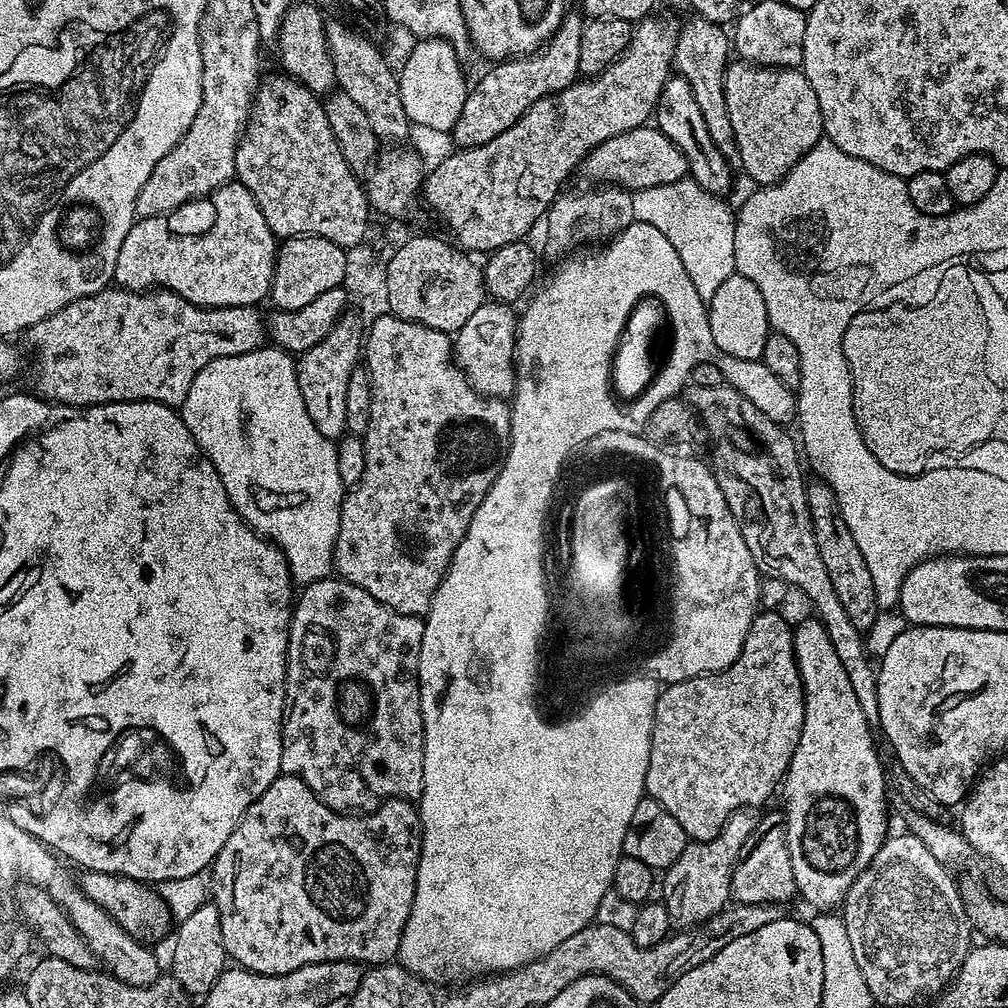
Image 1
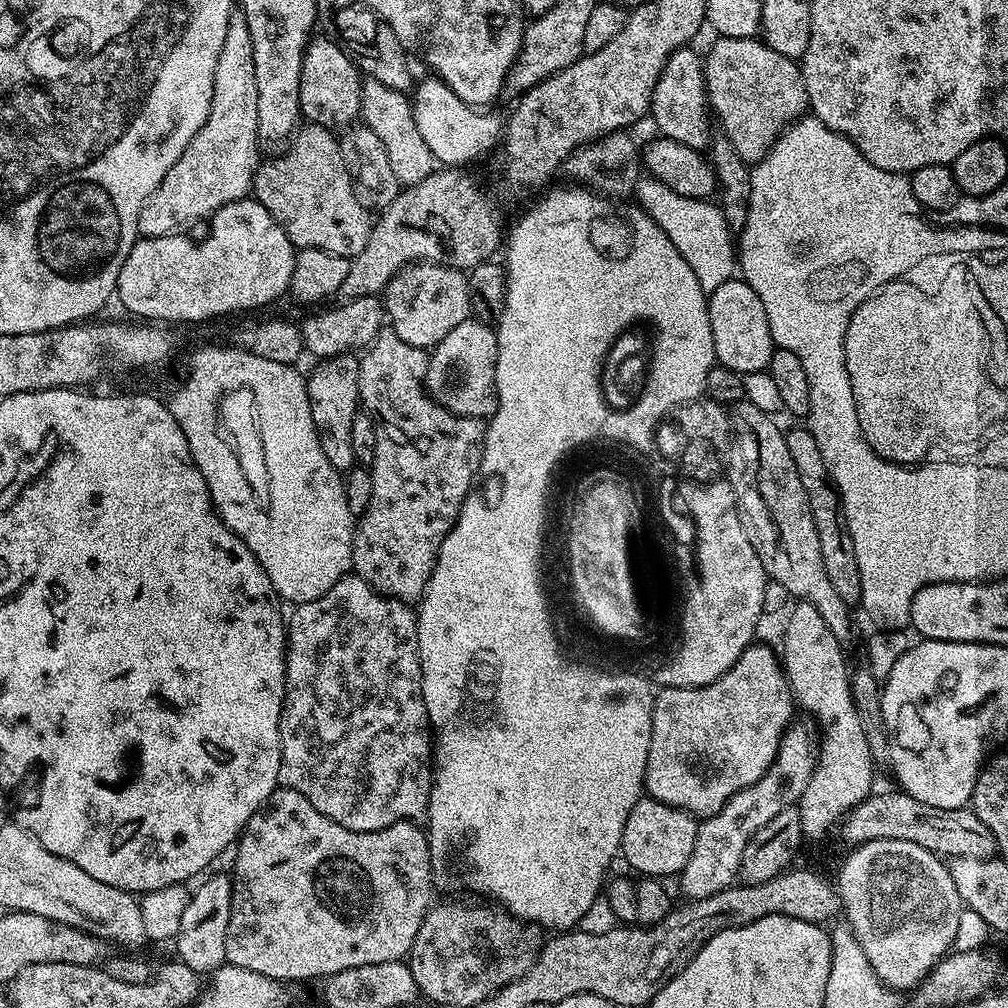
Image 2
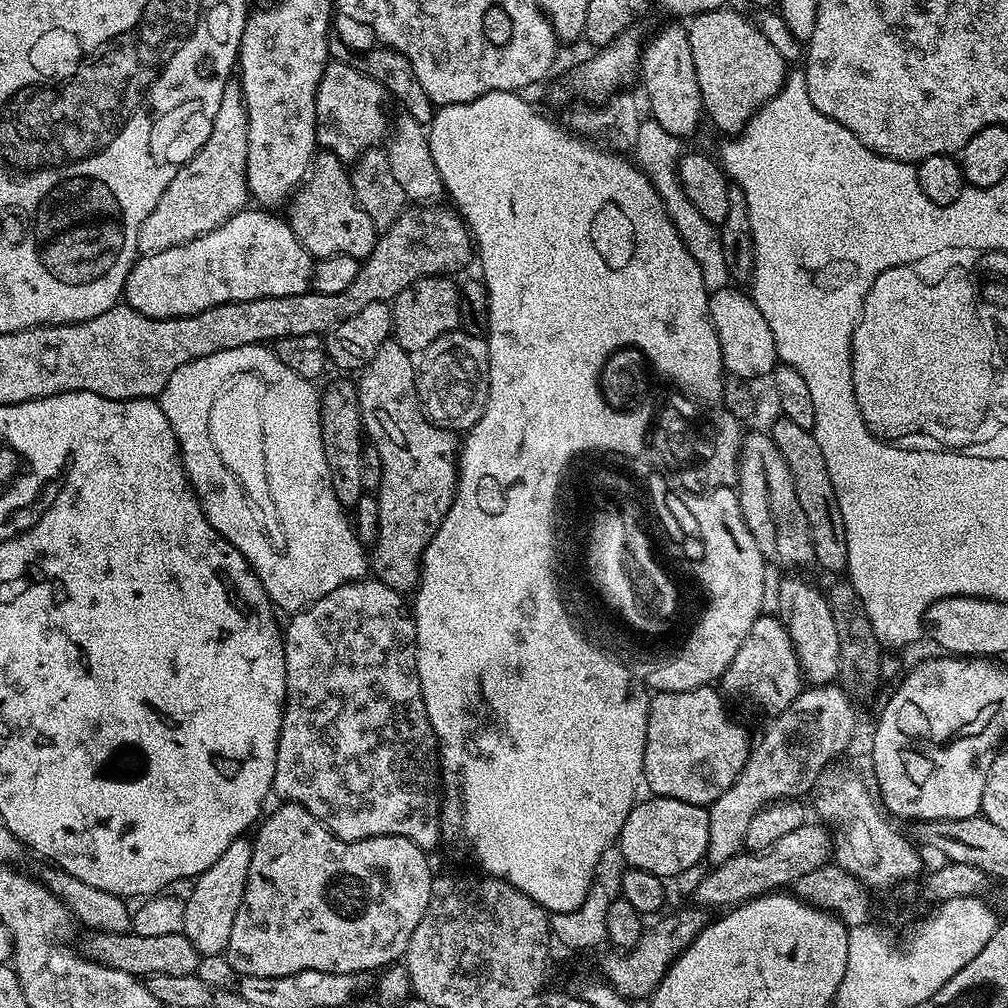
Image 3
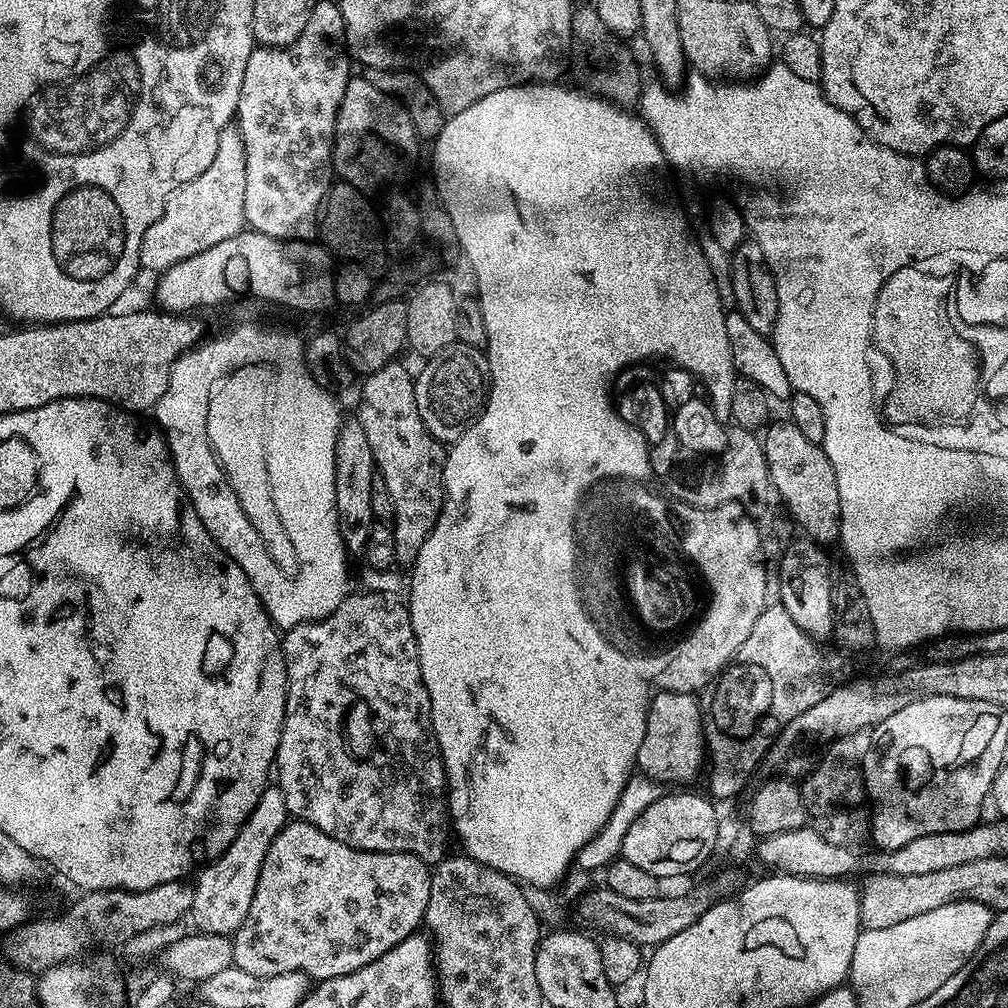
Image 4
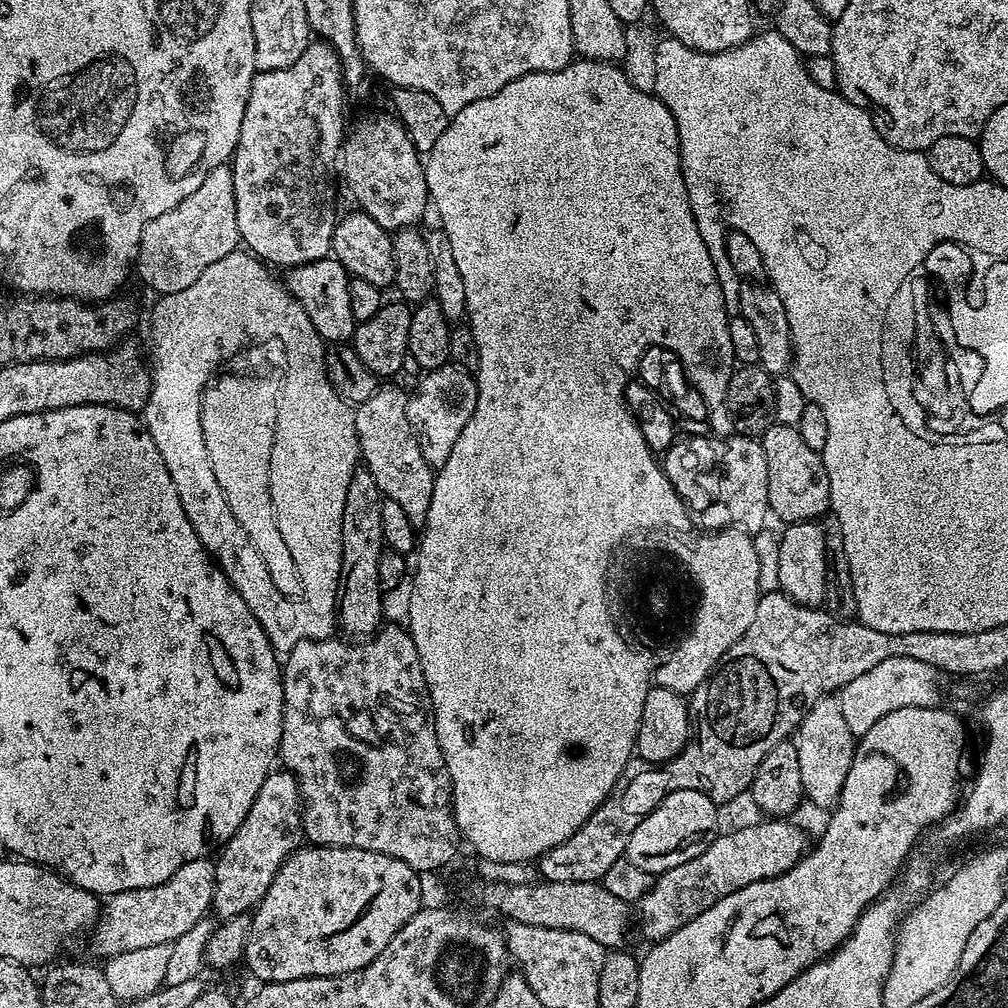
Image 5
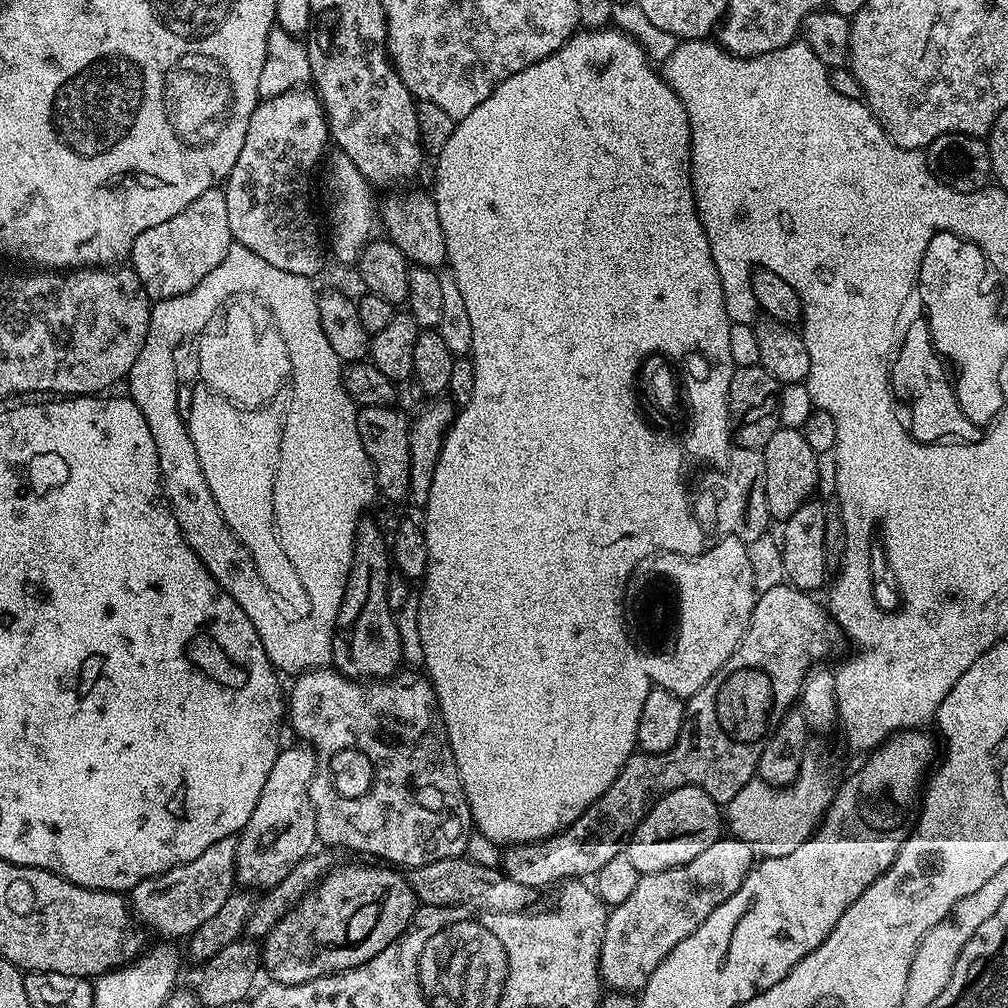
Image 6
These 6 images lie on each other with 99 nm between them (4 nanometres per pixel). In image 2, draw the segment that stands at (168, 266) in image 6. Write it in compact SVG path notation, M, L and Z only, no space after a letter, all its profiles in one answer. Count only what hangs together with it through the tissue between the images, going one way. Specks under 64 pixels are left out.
M233 11L228 29L226 30L226 42L222 42L222 54L218 54L218 66L214 70L214 94L212 95L212 109L206 118L206 122L202 126L202 130L198 130L198 134L194 134L194 138L186 146L186 150L182 150L182 158L178 158L178 162L174 162L174 166L170 166L170 170L166 174L166 178L162 178L162 182L154 190L154 194L150 194L150 198L144 201L140 217L138 218L138 233L141 237L149 236L150 238L158 238L159 236L171 236L184 230L187 224L192 224L195 220L207 221L219 208L226 206L235 200L245 199L249 195L252 178L256 174L258 167L258 159L256 160L256 144L258 145L258 82L254 78L254 46L250 42L250 30L246 26L246 18L243 12Z

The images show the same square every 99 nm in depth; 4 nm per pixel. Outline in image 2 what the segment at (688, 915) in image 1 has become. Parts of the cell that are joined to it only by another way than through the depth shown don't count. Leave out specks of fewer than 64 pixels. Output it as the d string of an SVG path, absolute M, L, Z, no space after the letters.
M797 719L784 731L774 762L770 762L766 774L762 774L754 786L738 790L738 794L724 803L722 810L703 817L697 823L694 854L690 854L690 862L686 862L678 874L680 888L688 900L710 898L710 894L718 894L737 883L742 854L746 854L746 846L753 834L762 830L770 818L782 814L782 810L799 805L806 782L810 782L810 774L814 774L816 769L818 755L818 725L815 719L807 719Z

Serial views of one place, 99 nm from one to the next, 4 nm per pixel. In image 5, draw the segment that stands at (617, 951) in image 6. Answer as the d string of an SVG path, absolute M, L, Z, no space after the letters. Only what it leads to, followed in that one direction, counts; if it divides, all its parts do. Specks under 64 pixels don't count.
M764 818L761 819L759 824L754 826L746 826L745 828L732 828L725 831L723 834L717 835L714 842L710 842L710 846L706 846L706 850L702 850L702 854L698 854L698 858L690 858L690 862L682 862L682 866L674 866L670 870L659 873L653 879L652 889L641 898L638 905L638 911L640 911L640 932L648 939L648 942L659 942L665 940L671 932L678 930L682 926L686 926L686 922L690 922L694 918L698 918L698 914L702 914L706 910L710 910L710 906L714 906L714 902L718 902L722 898L726 898L730 894L734 894L738 890L742 890L746 886L750 886L754 882L762 882L763 880L769 880L775 876L781 876L786 874L792 867L797 864L803 856L809 851L810 840L808 844L808 836L799 828L796 824L791 824L793 821L788 818Z

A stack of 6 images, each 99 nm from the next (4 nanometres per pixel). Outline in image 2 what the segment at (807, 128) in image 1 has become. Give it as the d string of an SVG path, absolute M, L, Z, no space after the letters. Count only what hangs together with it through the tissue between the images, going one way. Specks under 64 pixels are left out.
M724 37L714 39L708 56L703 57L704 90L708 93L708 103L711 111L720 119L722 134L734 142L734 150L748 165L756 164L770 149L780 133L790 124L795 124L801 116L809 111L808 95L804 79L800 73L797 61L778 54L763 39L746 37Z

